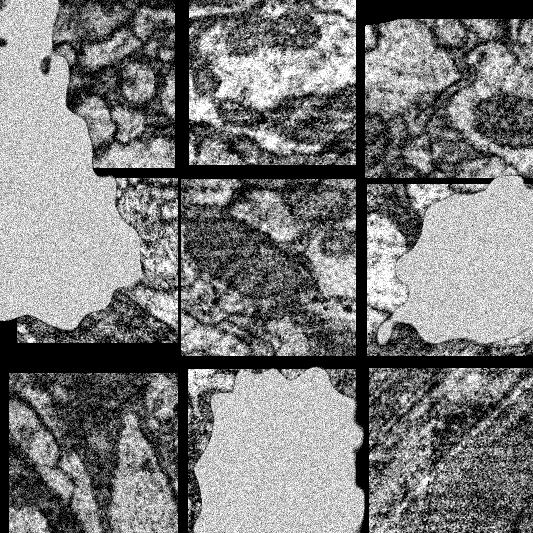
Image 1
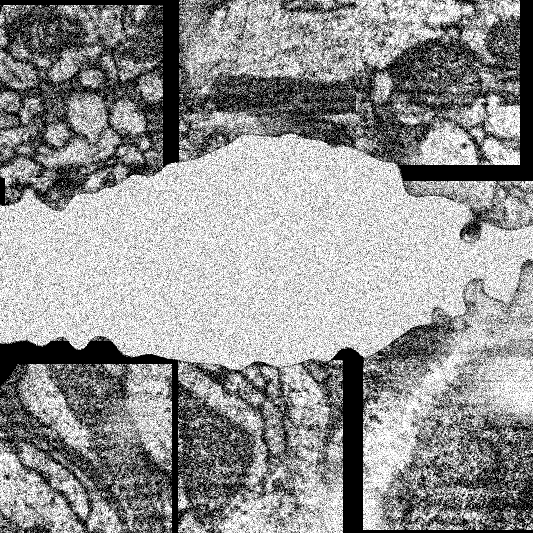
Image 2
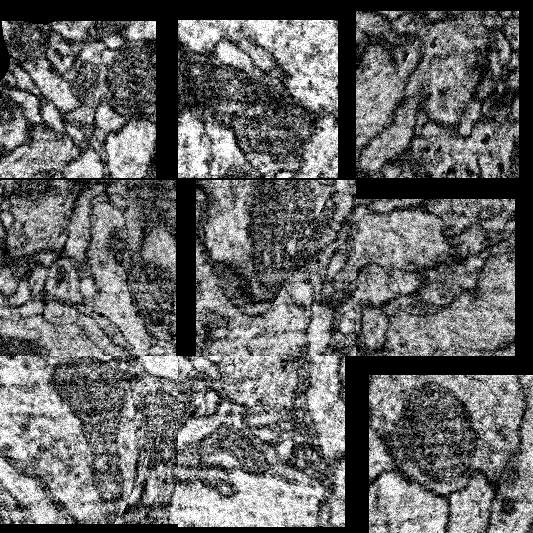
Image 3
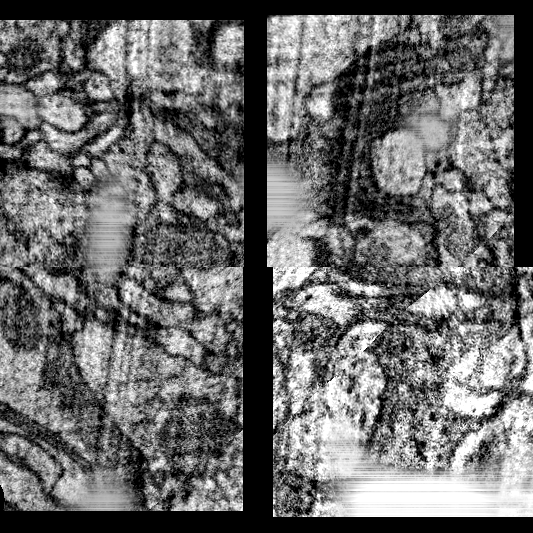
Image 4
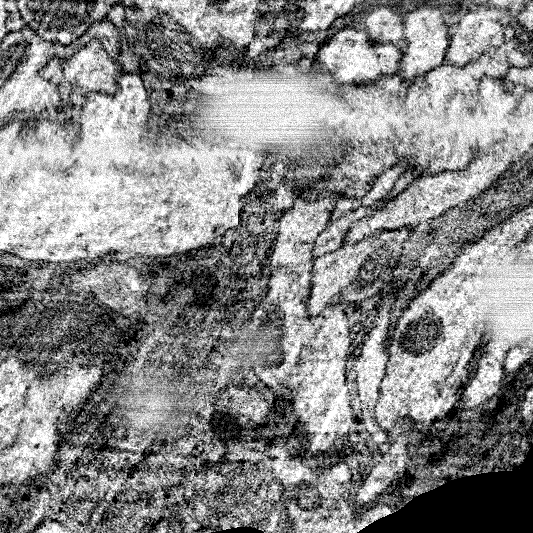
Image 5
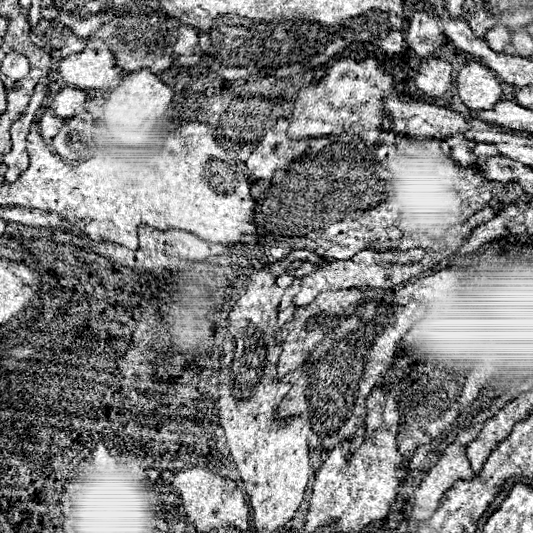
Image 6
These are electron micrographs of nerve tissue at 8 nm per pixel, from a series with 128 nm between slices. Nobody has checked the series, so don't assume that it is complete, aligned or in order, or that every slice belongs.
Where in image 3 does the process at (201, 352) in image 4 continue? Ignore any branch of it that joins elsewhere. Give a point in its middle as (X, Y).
(373, 335)

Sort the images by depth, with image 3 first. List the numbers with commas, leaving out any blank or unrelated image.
3, 4, 2, 6, 1, 5

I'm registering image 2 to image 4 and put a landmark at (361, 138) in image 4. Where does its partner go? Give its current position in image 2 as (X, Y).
(413, 128)

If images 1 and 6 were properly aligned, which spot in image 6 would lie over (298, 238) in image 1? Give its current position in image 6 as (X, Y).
(250, 170)

